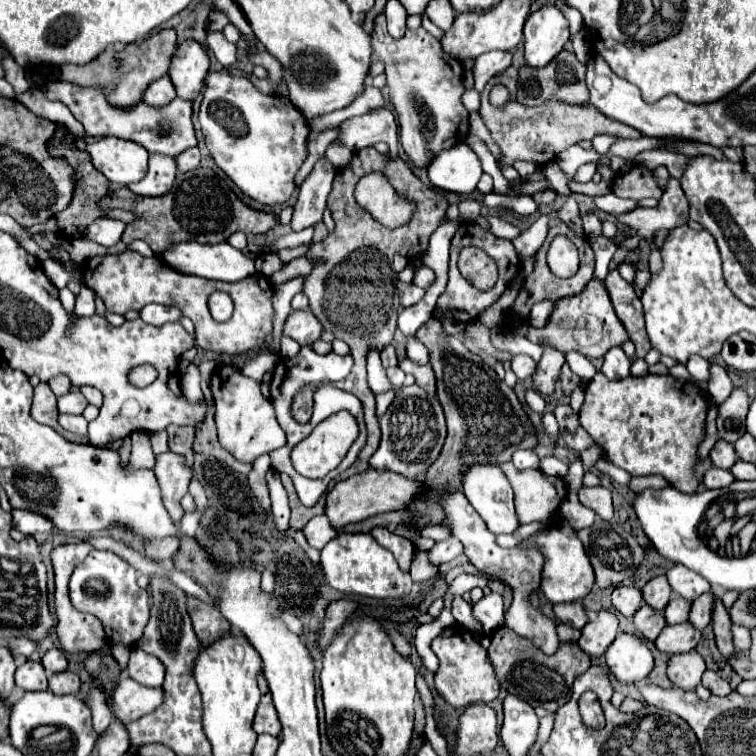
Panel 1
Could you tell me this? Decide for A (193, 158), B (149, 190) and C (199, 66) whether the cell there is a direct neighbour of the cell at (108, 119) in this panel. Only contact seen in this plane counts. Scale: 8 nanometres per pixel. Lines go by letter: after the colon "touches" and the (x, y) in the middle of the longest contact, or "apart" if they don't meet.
A: touches (185, 149)
B: touches (162, 154)
C: touches (184, 98)

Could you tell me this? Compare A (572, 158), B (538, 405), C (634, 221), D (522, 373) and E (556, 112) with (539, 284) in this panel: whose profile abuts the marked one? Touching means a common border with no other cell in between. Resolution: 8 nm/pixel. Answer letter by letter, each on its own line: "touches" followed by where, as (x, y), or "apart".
A: apart
B: apart
C: apart
D: apart
E: apart

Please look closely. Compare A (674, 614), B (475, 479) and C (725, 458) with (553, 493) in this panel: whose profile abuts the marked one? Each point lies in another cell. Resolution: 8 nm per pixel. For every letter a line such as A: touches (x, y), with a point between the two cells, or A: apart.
A: apart
B: touches (513, 493)
C: apart

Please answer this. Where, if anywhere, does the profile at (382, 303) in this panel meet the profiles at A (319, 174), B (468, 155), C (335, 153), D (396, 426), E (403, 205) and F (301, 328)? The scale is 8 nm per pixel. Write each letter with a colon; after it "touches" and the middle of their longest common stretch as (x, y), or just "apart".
A: touches (331, 188)
B: touches (440, 190)
C: touches (348, 164)
D: touches (380, 434)
E: touches (395, 190)
F: touches (317, 318)

